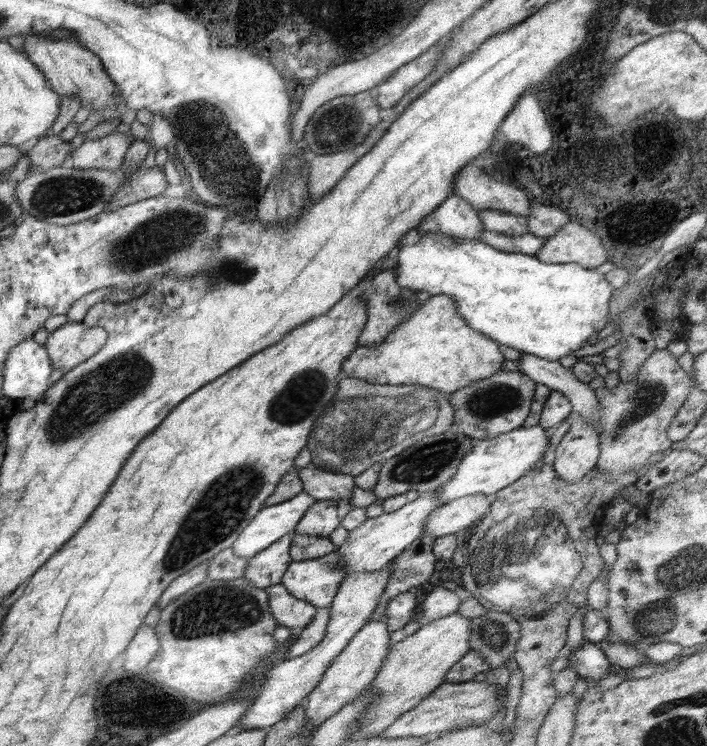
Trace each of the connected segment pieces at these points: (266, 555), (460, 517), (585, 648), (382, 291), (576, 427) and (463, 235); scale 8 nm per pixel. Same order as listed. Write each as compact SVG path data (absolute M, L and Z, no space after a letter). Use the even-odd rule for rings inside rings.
M294 531L286 533L278 542L268 545L256 556L248 558L243 578L253 586L264 590L281 584L284 574L294 561L289 553L292 538L294 538Z
M478 493L446 502L428 516L421 536L434 535L442 538L456 535L463 529L467 530L470 524L486 518L486 514L491 512L494 499L495 495Z
M585 641L581 648L572 651L566 646L564 654L568 658L569 665L580 677L589 680L602 680L610 674L610 660L595 643Z
M386 270L382 274L376 274L369 282L369 287L362 294L362 299L366 301L366 326L360 332L358 344L359 346L374 348L374 346L382 344L388 338L388 334L394 332L406 318L410 318L422 306L422 302L418 300L418 294L421 292L402 287L396 281L394 270Z
M574 415L570 427L555 449L555 474L574 484L597 466L599 433L594 422Z
M454 194L448 196L434 212L417 227L420 234L443 235L461 240L481 241L484 231L478 209Z

